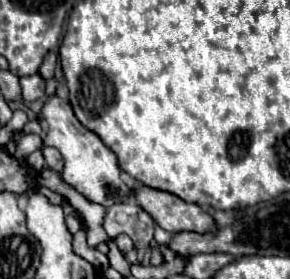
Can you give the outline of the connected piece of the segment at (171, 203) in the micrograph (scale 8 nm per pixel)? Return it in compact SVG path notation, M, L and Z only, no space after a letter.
M138 186L134 188L134 198L160 228L172 234L184 232L184 230L202 234L214 228L214 220L198 204L184 202L182 198L170 192L148 188L148 186Z

